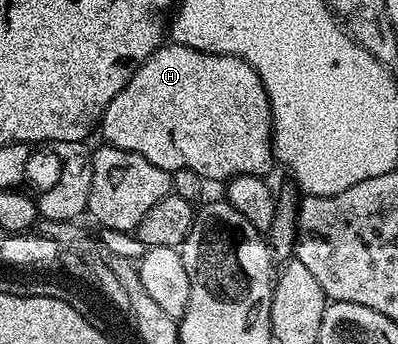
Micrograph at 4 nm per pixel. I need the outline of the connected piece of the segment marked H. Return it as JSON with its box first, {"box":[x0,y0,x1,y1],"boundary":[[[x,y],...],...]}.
{"box":[102,43,273,183],"boundary":[[[164,43],[137,67],[121,91],[103,109],[102,140],[149,159],[168,171],[197,171],[208,182],[226,183],[237,175],[267,177],[273,166],[271,104],[257,71],[245,59]]]}

